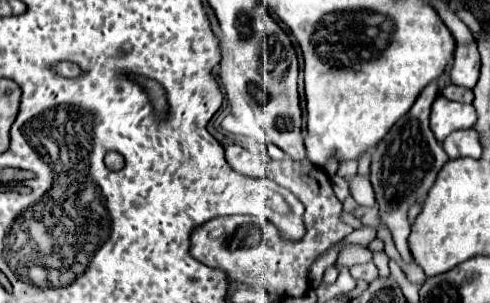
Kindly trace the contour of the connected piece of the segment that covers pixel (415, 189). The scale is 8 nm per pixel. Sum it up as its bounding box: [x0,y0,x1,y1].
[371,82,449,262]

